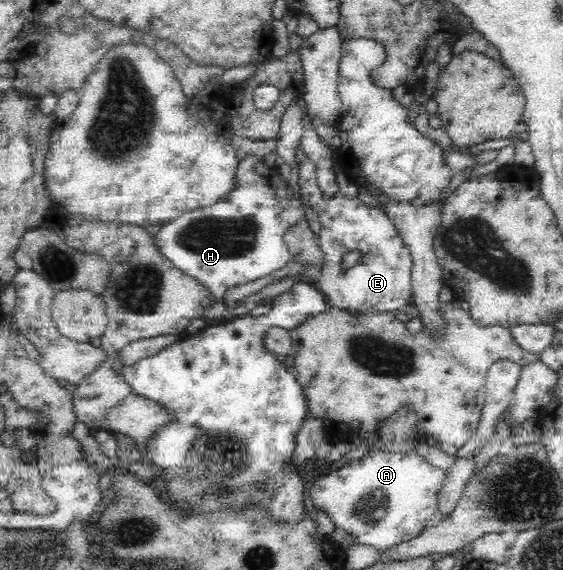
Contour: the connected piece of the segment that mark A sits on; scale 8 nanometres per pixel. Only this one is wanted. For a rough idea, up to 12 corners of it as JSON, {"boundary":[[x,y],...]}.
{"boundary":[[381,451],[309,495],[353,543],[384,552],[436,515],[445,476],[416,451]]}

